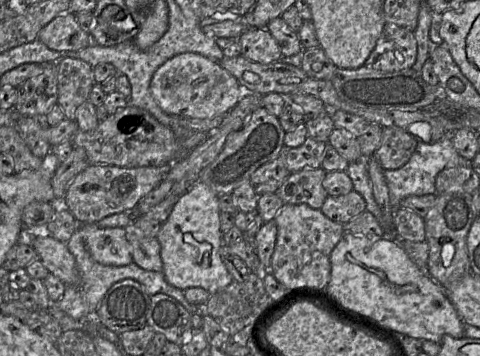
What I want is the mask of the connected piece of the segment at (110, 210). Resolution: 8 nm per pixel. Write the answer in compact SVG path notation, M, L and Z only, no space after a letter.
M90 164L69 184L65 194L66 207L80 224L97 223L109 215L130 212L164 180L169 170L170 165L124 168Z

